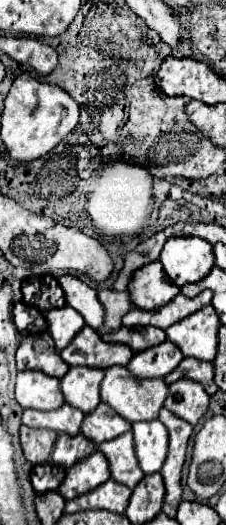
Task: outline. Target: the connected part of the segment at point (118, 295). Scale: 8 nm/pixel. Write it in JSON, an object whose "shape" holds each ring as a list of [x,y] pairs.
{"shape":[[[102,289],[98,291],[98,299],[106,311],[104,325],[98,329],[100,335],[116,331],[122,327],[122,317],[132,309],[130,295],[126,291],[114,291],[114,289]]]}

